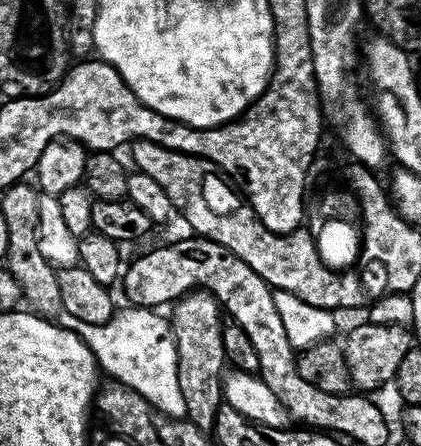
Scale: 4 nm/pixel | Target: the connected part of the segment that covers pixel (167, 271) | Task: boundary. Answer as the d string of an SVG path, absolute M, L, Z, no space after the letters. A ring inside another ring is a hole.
M187 236L181 241L160 245L157 249L134 258L129 265L127 262L122 273L122 286L124 285L124 293L133 306L167 306L185 293L203 287L215 295L223 312L227 316L229 313L240 324L241 334L245 338L256 337L256 333L264 333L264 329L280 329L286 324L285 318L280 317L276 310L273 290L249 265L242 263L238 255L205 237Z

